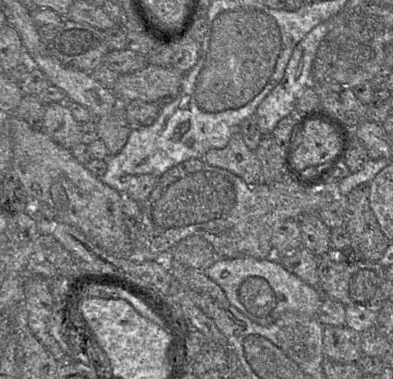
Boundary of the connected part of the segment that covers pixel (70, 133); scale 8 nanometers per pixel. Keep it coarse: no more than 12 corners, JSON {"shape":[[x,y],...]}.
{"shape":[[65,103],[45,106],[43,131],[66,149],[82,143]]}

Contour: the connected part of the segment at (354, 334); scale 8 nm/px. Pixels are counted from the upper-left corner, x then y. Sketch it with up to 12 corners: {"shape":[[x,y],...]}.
{"shape":[[324,326],[323,350],[337,363],[361,358],[361,333]]}

